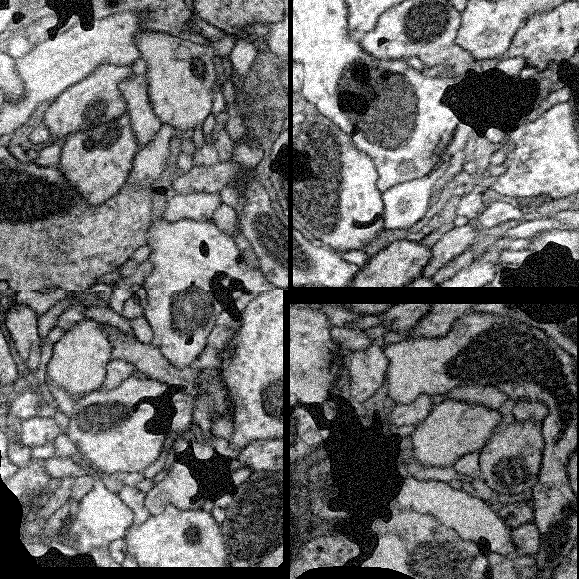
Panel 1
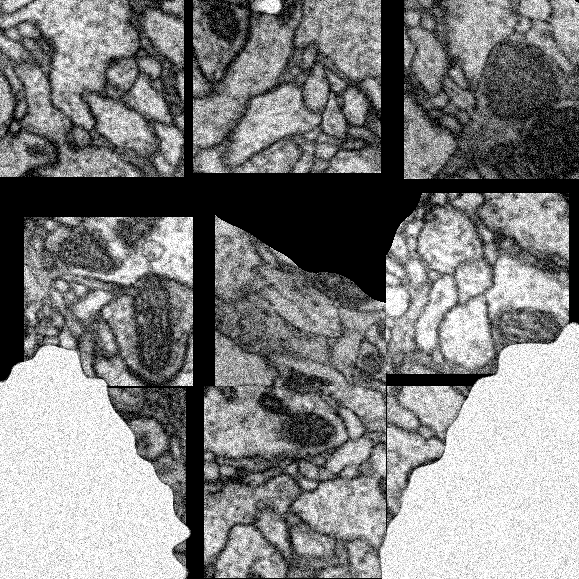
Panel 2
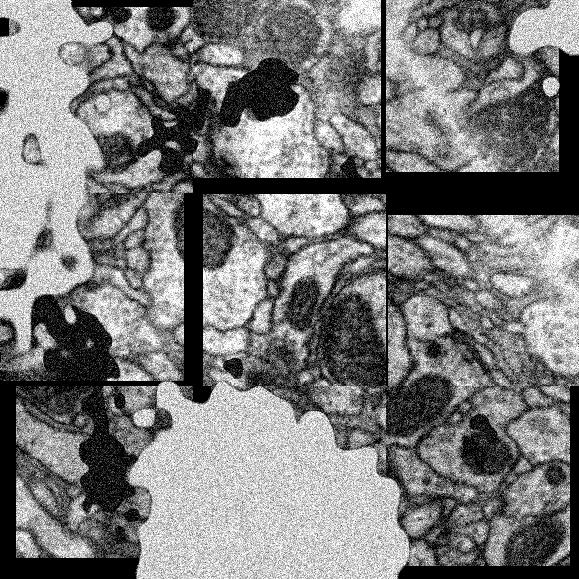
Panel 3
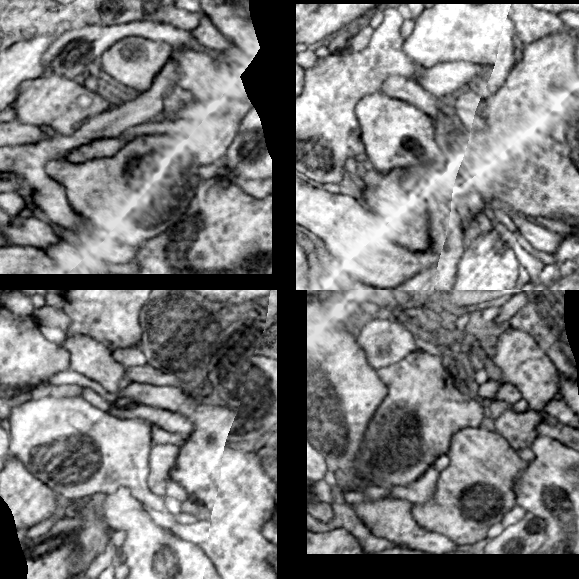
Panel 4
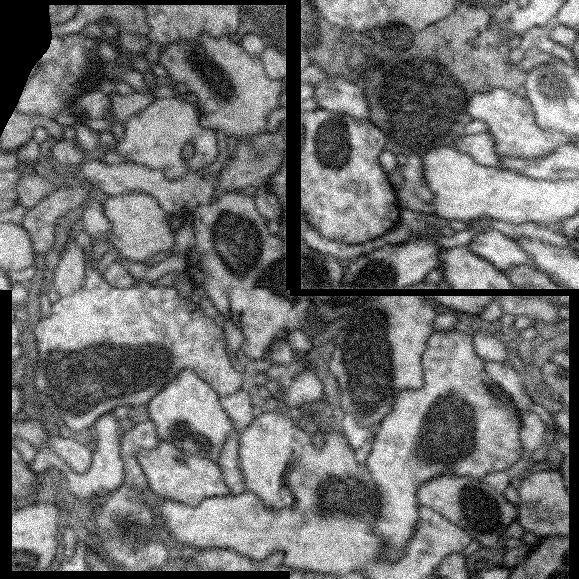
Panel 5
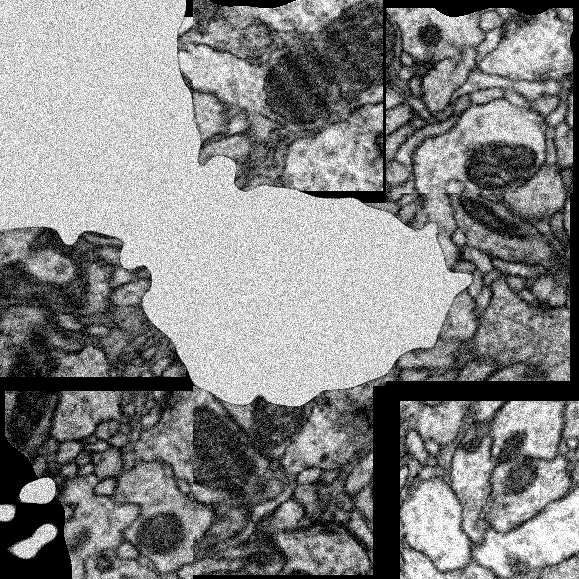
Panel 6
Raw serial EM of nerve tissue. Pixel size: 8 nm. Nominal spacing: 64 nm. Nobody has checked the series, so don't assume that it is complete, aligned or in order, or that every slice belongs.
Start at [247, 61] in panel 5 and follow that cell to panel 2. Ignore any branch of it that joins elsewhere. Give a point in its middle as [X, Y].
[429, 62]

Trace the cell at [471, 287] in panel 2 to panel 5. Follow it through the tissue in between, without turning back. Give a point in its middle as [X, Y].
[66, 152]

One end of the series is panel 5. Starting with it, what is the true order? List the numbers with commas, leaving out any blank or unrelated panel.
5, 1, 3, 6, 4, 2

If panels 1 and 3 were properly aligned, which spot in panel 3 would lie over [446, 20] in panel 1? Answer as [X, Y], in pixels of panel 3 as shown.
[501, 449]

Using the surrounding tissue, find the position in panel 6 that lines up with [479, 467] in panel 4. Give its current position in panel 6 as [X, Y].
[152, 498]

